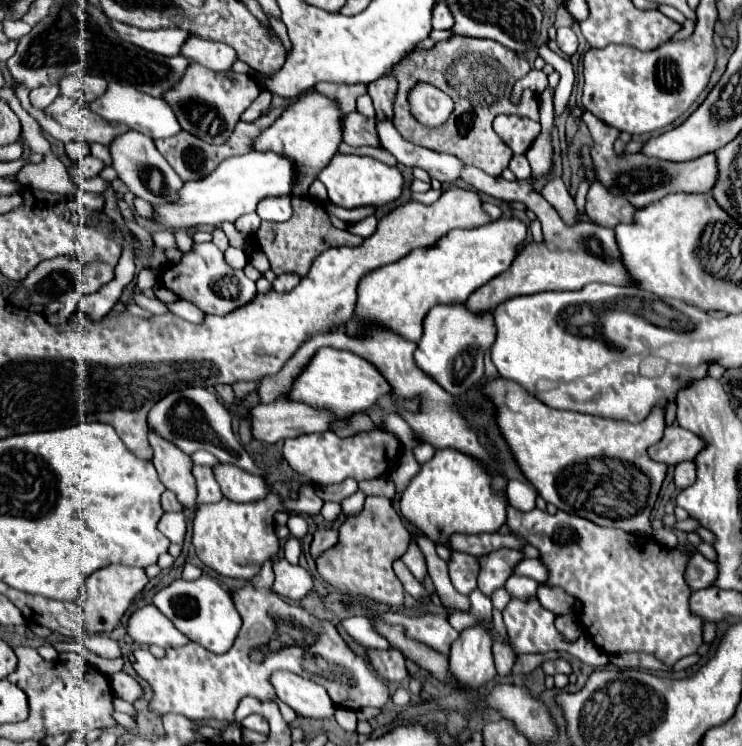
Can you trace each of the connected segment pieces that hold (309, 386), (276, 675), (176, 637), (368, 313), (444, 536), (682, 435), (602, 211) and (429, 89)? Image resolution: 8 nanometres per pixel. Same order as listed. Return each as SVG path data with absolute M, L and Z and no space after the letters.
M324 347L312 357L304 373L294 381L294 387L288 397L296 401L306 401L308 405L320 405L320 409L324 407L332 409L338 415L352 415L352 413L360 413L372 407L378 401L378 397L390 391L392 387L370 361L350 351Z
M274 671L270 675L270 685L274 687L276 697L286 705L290 705L302 717L322 719L322 717L332 717L336 711L324 687L296 673Z
M146 605L136 609L126 625L126 635L140 645L158 645L158 647L178 647L186 645L188 639L180 635L180 631L158 613L154 605Z
M500 217L488 225L468 229L468 231L450 231L436 245L428 249L414 249L410 257L404 257L392 265L380 267L368 273L358 287L358 305L352 321L348 321L348 333L360 333L366 325L384 325L394 333L406 337L408 341L420 341L422 321L426 313L438 303L464 303L478 287L488 283L492 277L504 273L518 253L518 245L526 239L526 225L518 217Z
M436 449L434 457L426 463L420 465L418 475L410 481L410 485L404 489L402 499L400 499L400 509L404 519L414 525L420 533L430 537L434 543L448 543L452 533L496 533L504 523L506 523L506 509L508 509L508 499L506 493L494 491L492 489L492 479L500 473L504 477L502 467L494 463L494 467L486 467L480 459L470 457L468 453L462 453L458 449Z
M670 425L666 427L664 439L656 443L648 453L654 461L664 461L666 465L678 465L680 461L692 461L706 447L706 441L696 433L680 427Z
M592 181L586 195L586 215L600 227L616 227L618 223L632 223L634 211L624 197L612 195L600 181Z
M420 83L412 89L410 107L412 107L414 117L422 125L428 125L428 127L442 125L454 109L452 99L428 83Z

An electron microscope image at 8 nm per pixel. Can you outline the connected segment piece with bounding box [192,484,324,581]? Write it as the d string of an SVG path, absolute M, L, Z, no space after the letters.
M302 484L301 487L305 487L305 490L298 491L299 498L296 501L282 500L270 491L264 499L252 503L234 503L230 499L222 499L212 505L200 505L194 517L194 537L192 537L192 545L196 549L198 559L206 567L226 577L248 581L254 575L258 575L262 563L266 559L272 559L280 549L278 537L274 533L274 519L272 519L274 514L277 511L290 513L297 511L316 515L321 511L324 502L316 495L314 486Z

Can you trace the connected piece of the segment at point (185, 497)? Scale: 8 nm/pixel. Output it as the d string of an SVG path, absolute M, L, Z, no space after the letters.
M148 427L148 441L154 449L154 467L166 489L174 491L178 501L194 509L196 507L196 481L192 477L192 459L182 453L174 443L162 439L154 429Z

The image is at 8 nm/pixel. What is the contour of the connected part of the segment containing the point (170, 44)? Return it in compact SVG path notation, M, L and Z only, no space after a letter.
M112 21L112 27L116 27L118 35L132 43L138 45L150 53L156 55L166 55L166 57L174 57L180 53L180 47L186 43L188 37L192 37L188 31L184 29L156 29L156 31L144 31L144 29L136 29L130 25L120 25L116 21Z

